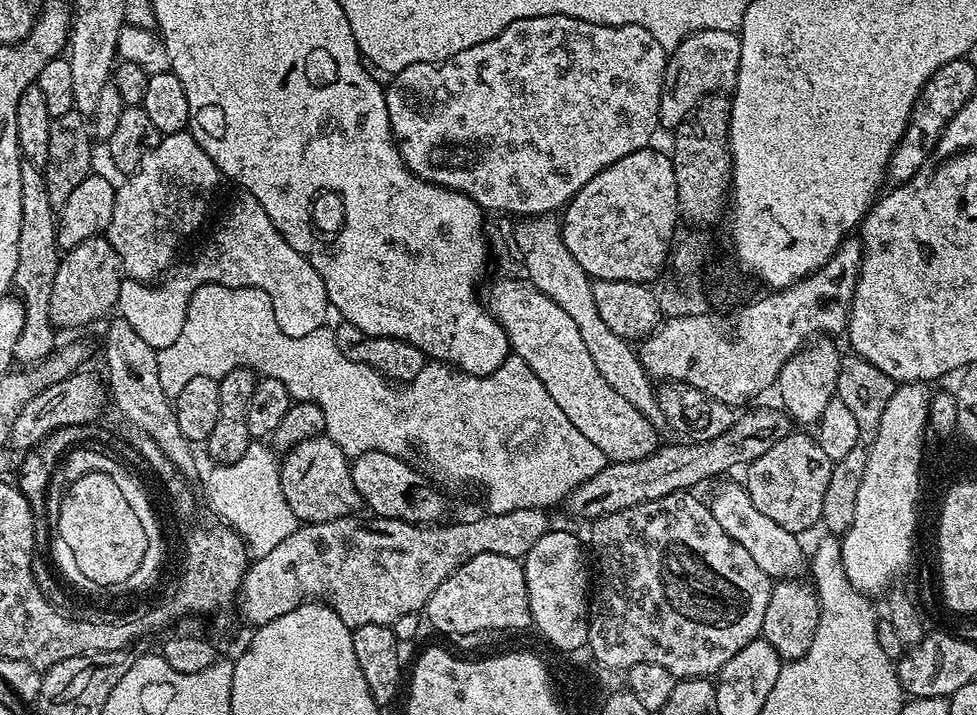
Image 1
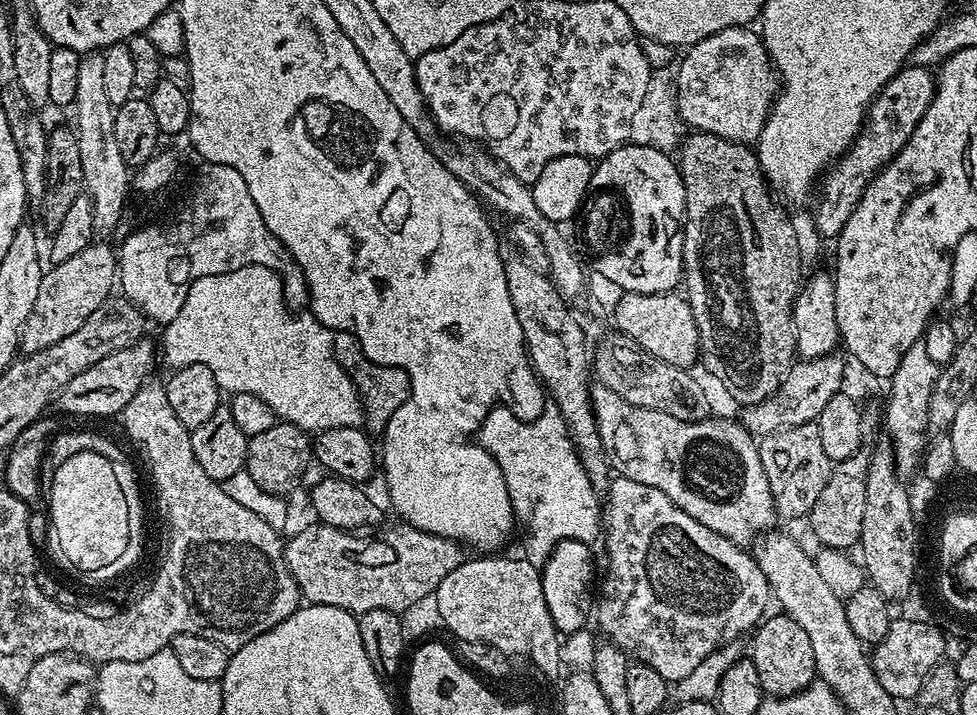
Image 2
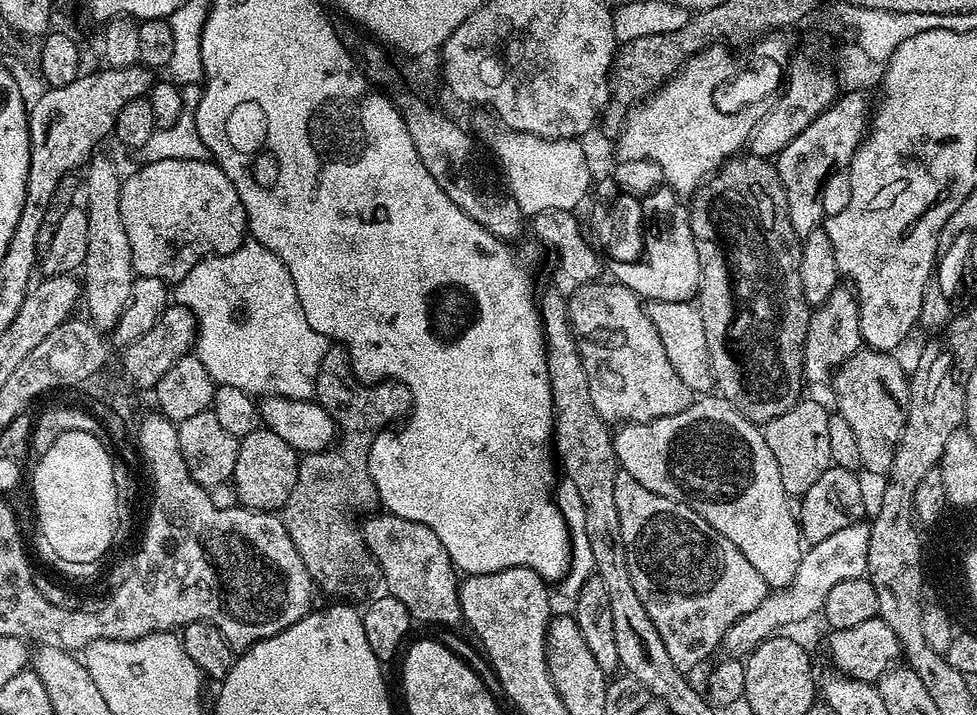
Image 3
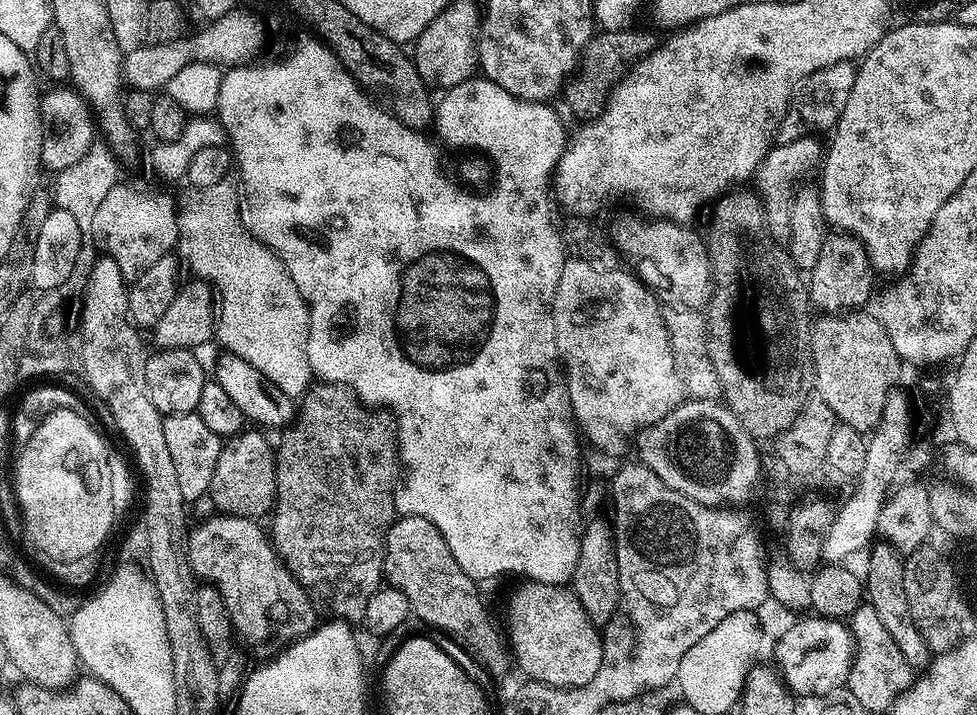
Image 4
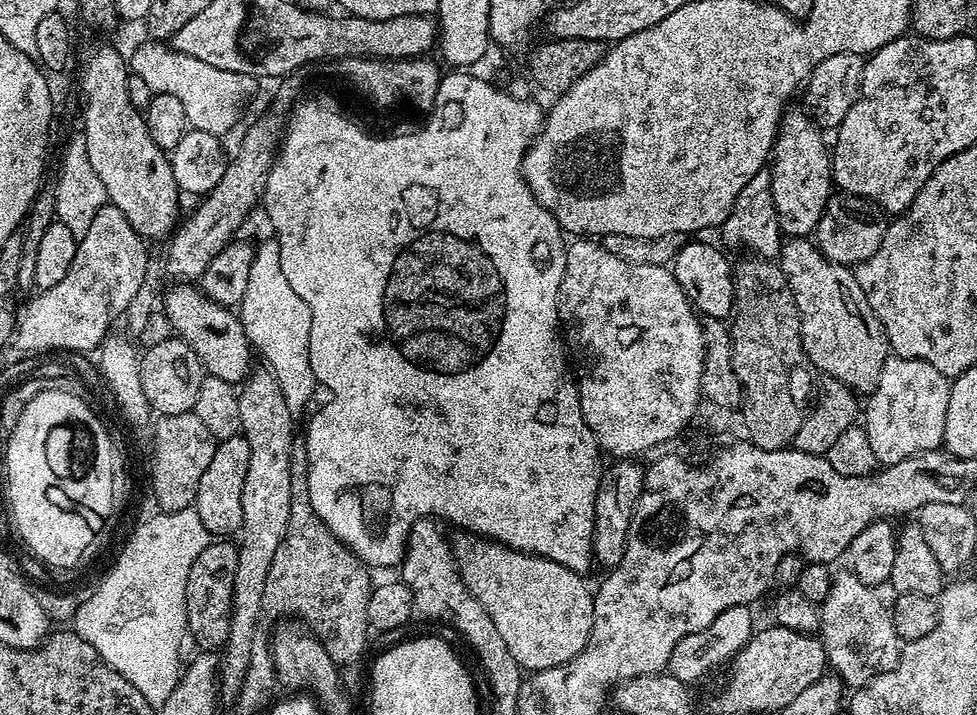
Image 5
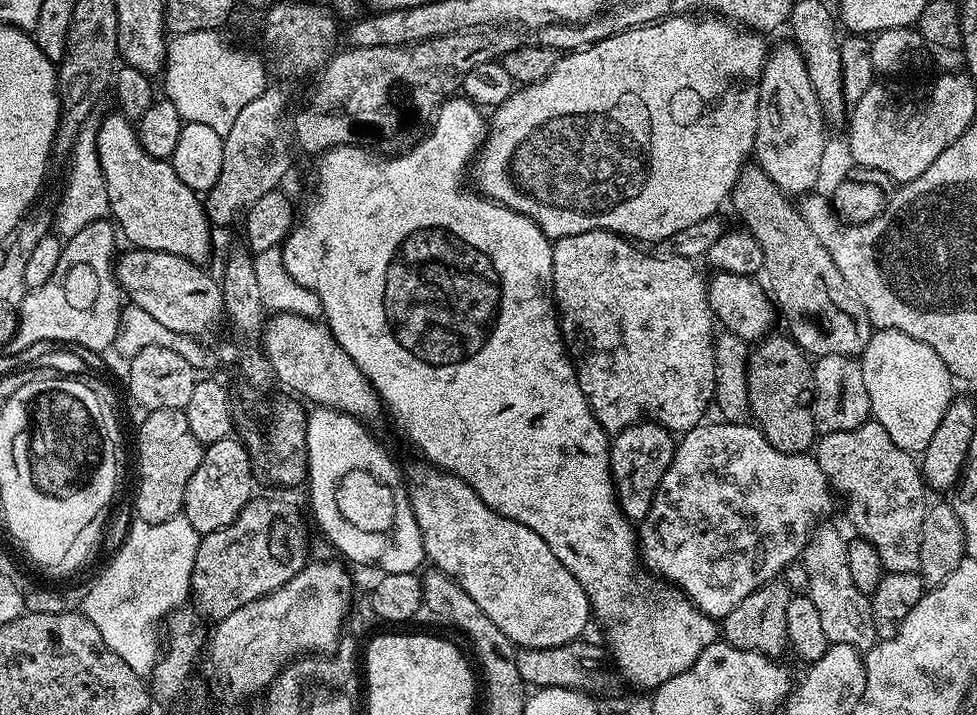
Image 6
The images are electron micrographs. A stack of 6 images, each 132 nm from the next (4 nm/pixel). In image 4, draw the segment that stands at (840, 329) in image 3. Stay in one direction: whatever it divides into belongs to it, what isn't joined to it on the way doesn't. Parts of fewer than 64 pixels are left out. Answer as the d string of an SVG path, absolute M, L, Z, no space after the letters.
M833 231L825 235L822 242L822 254L818 254L818 262L810 270L812 289L808 296L830 314L838 314L843 310L856 310L868 300L872 292L872 276L874 269L864 243L849 232Z

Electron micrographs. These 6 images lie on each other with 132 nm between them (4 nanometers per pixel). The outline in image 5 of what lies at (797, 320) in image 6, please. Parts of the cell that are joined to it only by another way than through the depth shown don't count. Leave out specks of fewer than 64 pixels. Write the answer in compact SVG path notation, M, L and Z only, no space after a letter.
M788 238L783 242L785 244L780 248L778 263L784 271L784 277L788 279L788 285L796 303L796 315L800 318L800 341L809 365L817 373L820 371L820 374L842 382L857 394L871 393L876 387L882 366L890 355L890 349L883 328L874 319L864 297L864 291L858 286L853 269L831 264L811 239Z

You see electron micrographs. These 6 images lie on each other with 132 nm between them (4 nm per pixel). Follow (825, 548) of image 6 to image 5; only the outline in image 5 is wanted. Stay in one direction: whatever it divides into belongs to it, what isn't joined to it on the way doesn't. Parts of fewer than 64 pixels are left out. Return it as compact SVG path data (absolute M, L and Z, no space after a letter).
M851 570L836 572L832 577L830 594L826 594L820 609L818 635L824 641L831 671L844 681L849 689L863 688L872 681L878 668L876 663L884 656L883 667L893 668L900 660L902 641L896 632L887 603L880 601L880 592L868 587Z

